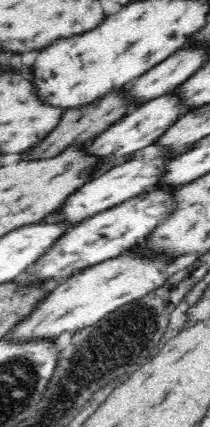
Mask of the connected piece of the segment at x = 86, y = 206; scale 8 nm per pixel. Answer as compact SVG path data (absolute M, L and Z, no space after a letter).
M156 144L135 151L131 158L122 165L113 167L109 172L103 173L98 177L92 178L76 189L60 209L56 209L52 214L52 223L50 224L68 224L75 226L81 221L91 218L97 213L120 205L123 201L143 194L146 190L151 189L158 177L164 173L166 163L170 159L162 156L162 146Z

